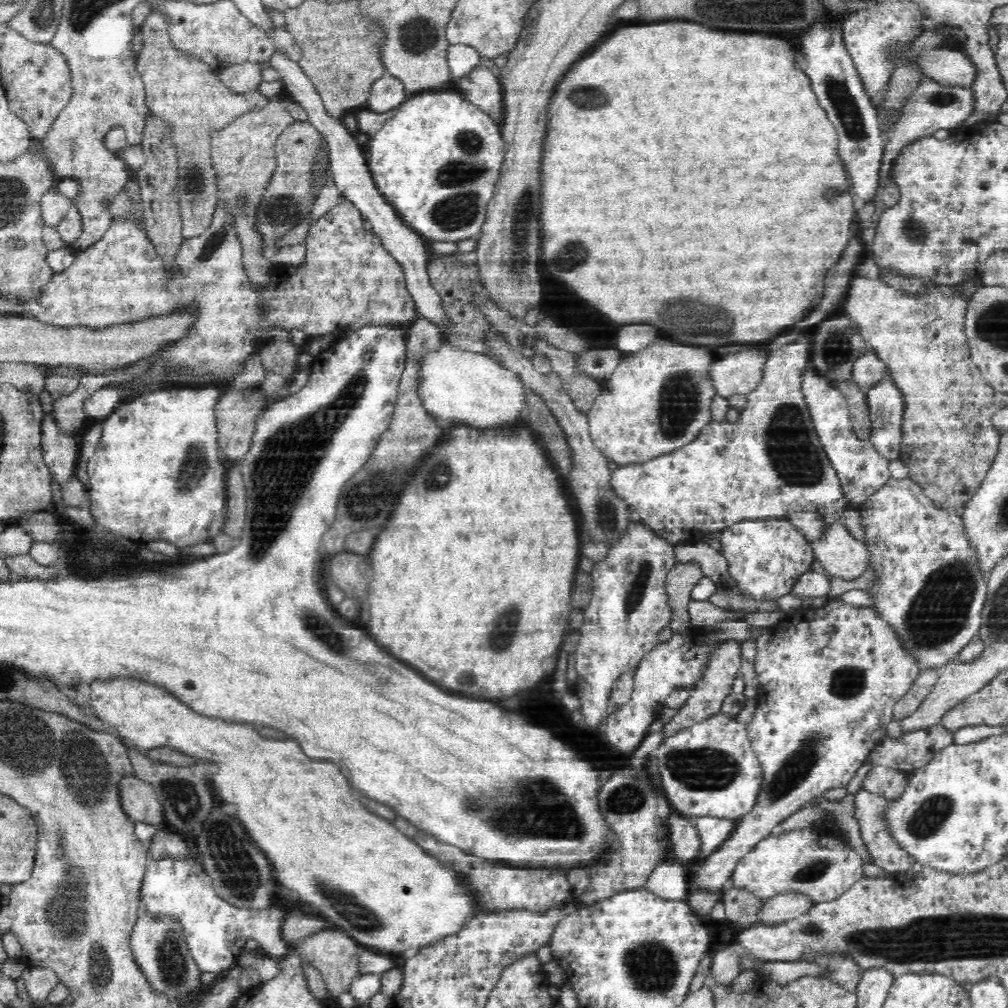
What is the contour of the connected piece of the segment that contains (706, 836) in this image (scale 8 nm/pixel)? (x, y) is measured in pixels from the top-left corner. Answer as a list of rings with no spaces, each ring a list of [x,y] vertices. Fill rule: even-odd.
[[[711,816],[696,817],[694,825],[701,840],[701,856],[689,866],[689,879],[693,879],[705,857],[714,852],[731,834],[735,821]]]

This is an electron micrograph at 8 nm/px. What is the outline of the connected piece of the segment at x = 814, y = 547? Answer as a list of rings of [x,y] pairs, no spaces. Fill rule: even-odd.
[[[839,519],[832,525],[826,524],[822,534],[818,538],[808,540],[810,549],[814,552],[814,559],[822,565],[822,568],[834,576],[842,580],[854,580],[861,574],[866,572],[869,564],[869,555],[862,540],[858,540],[848,527],[844,525],[844,520]]]

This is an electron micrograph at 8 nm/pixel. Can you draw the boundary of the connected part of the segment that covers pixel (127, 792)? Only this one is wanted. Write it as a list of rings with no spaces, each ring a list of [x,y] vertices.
[[[132,777],[121,780],[121,805],[134,823],[143,822],[163,826],[168,817],[154,789],[144,781]]]

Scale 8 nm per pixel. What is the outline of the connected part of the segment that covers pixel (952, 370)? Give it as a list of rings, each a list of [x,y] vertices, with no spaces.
[[[855,275],[844,302],[844,316],[859,326],[866,342],[887,364],[888,375],[905,394],[906,410],[899,460],[909,468],[908,478],[920,485],[924,496],[934,506],[951,514],[960,514],[977,494],[981,482],[994,464],[1001,441],[1001,434],[993,425],[994,413],[999,409],[992,401],[996,390],[983,378],[972,360],[965,333],[968,299],[981,285],[981,281],[962,284],[968,297],[960,296],[955,286],[928,289],[914,297],[889,285],[882,278],[873,280]]]

